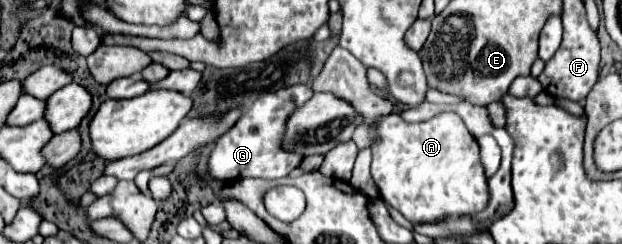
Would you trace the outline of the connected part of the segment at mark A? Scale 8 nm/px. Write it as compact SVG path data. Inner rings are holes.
M441 113L425 123L405 123L399 115L387 115L377 123L379 139L373 143L371 175L381 191L381 197L409 221L435 221L449 213L477 213L487 205L487 177L479 161L479 145L467 131L465 123L455 113Z

